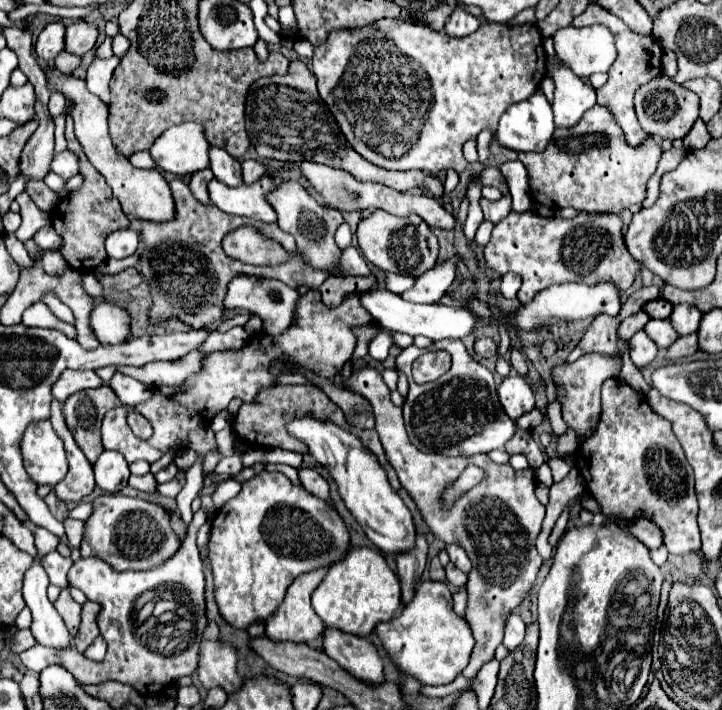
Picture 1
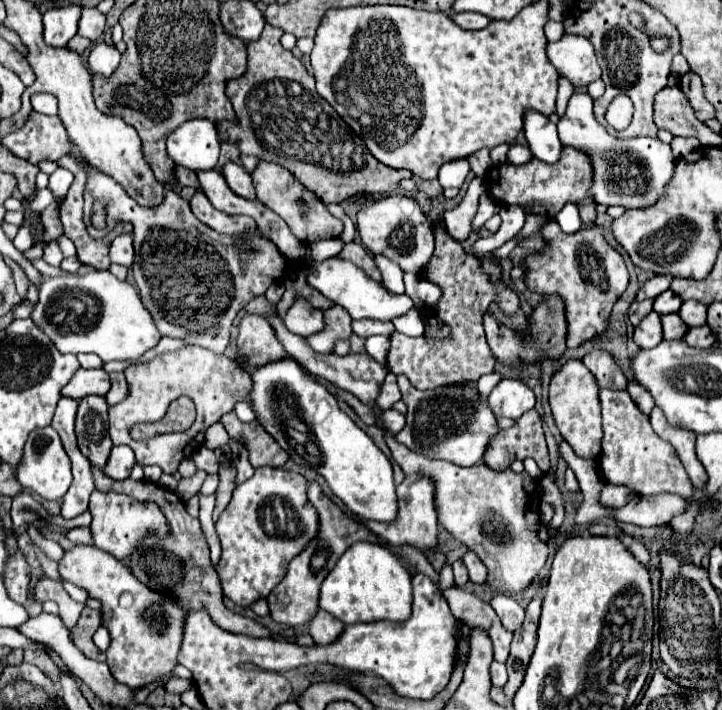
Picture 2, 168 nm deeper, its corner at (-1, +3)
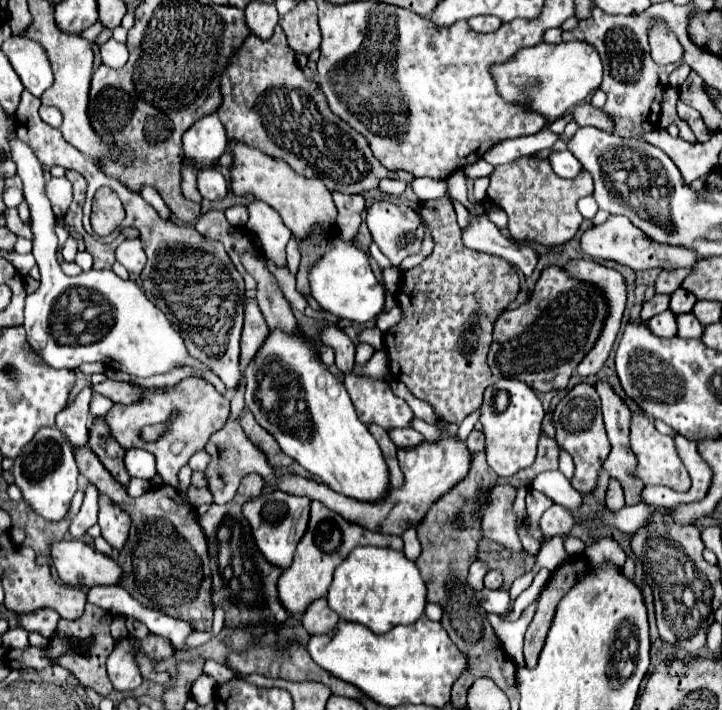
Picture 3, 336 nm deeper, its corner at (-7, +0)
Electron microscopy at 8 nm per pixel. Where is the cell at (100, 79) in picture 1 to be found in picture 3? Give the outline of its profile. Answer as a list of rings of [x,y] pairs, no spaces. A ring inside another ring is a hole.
[[[114,38],[108,40],[106,44],[100,46],[100,54],[102,54],[102,64],[118,70],[118,68],[124,68],[124,64],[128,62],[128,50],[124,44],[116,42]]]

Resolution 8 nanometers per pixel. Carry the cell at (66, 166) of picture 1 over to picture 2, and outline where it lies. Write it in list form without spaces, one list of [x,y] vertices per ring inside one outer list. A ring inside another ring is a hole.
[[[58,167],[58,169],[50,175],[48,189],[54,193],[56,201],[62,201],[62,199],[66,197],[66,193],[68,193],[68,187],[70,187],[72,179],[74,179],[74,177],[72,177],[72,173],[70,173],[68,169],[62,169],[62,167]]]

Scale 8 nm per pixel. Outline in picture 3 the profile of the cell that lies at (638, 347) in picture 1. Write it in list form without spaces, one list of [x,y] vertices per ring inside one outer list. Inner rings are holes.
[[[666,310],[662,314],[656,314],[646,324],[648,324],[650,332],[654,332],[654,336],[660,336],[660,338],[676,336],[676,316],[670,310]]]

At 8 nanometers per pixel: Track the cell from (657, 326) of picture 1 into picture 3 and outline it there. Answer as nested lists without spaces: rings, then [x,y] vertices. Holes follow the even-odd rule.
[[[692,312],[688,314],[678,314],[678,336],[680,338],[700,338],[704,332],[704,326],[696,320],[696,316]]]

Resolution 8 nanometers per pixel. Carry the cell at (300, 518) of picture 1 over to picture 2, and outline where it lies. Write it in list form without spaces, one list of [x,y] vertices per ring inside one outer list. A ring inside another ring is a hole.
[[[262,467],[254,477],[240,483],[226,511],[216,521],[222,543],[222,557],[216,567],[222,591],[236,605],[248,607],[268,593],[286,575],[288,563],[298,555],[306,541],[318,533],[318,513],[306,497],[306,479],[300,473]]]

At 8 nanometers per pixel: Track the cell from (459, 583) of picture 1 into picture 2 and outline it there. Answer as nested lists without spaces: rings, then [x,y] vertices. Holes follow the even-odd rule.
[[[456,561],[456,563],[452,563],[452,567],[454,567],[454,581],[456,581],[456,585],[464,587],[468,583],[468,571],[466,571],[464,563]]]

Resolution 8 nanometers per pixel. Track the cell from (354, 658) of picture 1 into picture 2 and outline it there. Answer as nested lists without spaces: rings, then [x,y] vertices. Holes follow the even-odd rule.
[[[318,609],[308,625],[310,625],[310,635],[312,635],[314,643],[320,643],[320,645],[334,641],[334,637],[338,637],[338,633],[342,633],[342,629],[344,629],[344,623],[338,621],[336,617],[332,617],[324,609]]]

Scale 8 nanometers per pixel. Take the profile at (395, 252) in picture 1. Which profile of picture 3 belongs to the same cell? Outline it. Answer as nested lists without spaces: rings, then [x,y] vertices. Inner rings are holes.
[[[386,200],[374,202],[366,212],[366,224],[372,234],[372,240],[384,252],[384,256],[388,256],[392,266],[398,266],[406,256],[420,254],[422,240],[424,240],[424,224],[414,208],[406,204],[392,204]]]

